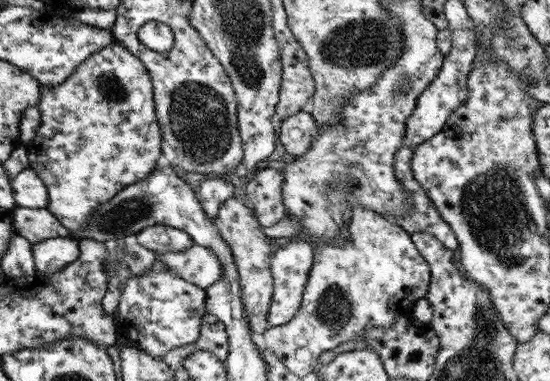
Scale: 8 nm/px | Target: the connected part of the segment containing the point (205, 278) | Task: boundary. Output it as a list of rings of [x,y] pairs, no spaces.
[[[193,245],[183,252],[155,253],[156,260],[165,261],[177,277],[185,278],[206,290],[221,276],[225,276],[223,261],[204,245]]]

